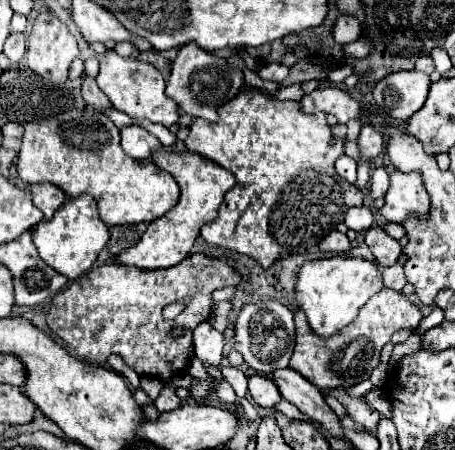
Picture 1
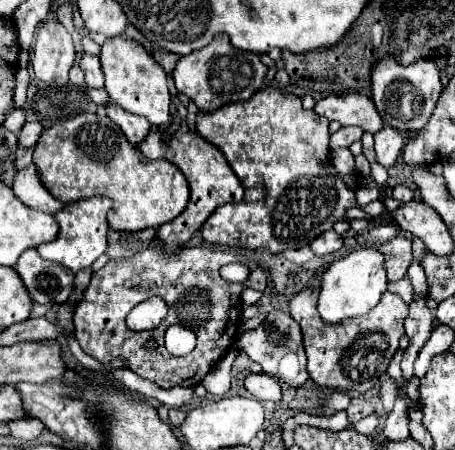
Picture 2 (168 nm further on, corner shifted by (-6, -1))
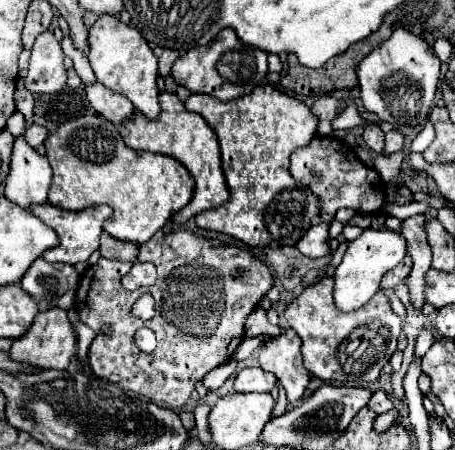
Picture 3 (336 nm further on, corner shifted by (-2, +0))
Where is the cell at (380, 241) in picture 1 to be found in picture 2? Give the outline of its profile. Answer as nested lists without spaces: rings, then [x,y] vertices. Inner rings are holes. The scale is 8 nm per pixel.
[[[394,237],[378,247],[378,251],[386,257],[384,269],[388,273],[388,281],[398,281],[406,275],[412,263],[412,243],[406,237]]]

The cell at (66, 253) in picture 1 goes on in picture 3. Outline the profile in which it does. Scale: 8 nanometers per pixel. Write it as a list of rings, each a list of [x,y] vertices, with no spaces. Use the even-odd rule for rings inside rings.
[[[36,204],[30,208],[30,212],[34,216],[38,216],[46,226],[50,226],[58,238],[60,238],[60,246],[44,252],[44,260],[46,262],[64,262],[64,264],[76,264],[76,262],[86,262],[90,258],[90,254],[94,250],[98,250],[100,246],[100,234],[102,234],[102,222],[112,214],[112,208],[108,206],[90,206],[86,210],[80,212],[70,212],[70,210],[62,210],[56,208],[52,204]]]

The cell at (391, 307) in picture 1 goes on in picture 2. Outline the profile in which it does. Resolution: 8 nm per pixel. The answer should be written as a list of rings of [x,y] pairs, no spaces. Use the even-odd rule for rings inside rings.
[[[304,289],[290,301],[290,315],[300,323],[304,333],[304,349],[308,357],[308,375],[320,387],[366,393],[372,389],[380,375],[386,373],[398,339],[404,335],[404,319],[408,317],[408,305],[396,293],[386,291],[380,303],[366,315],[342,321],[340,325],[324,325],[316,315],[316,297],[320,289]]]

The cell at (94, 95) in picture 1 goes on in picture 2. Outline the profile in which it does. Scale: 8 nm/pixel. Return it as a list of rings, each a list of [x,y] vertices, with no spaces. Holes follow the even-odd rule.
[[[84,53],[80,59],[80,67],[84,69],[84,75],[86,75],[86,79],[84,79],[86,87],[90,87],[90,89],[102,89],[104,87],[104,73],[102,73],[98,57]]]

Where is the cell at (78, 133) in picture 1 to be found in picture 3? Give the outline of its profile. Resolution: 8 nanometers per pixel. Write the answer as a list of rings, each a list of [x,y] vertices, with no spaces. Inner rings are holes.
[[[80,116],[68,122],[66,132],[52,134],[44,142],[46,156],[54,170],[48,202],[64,210],[84,210],[96,204],[108,204],[114,214],[106,220],[106,232],[116,240],[144,244],[148,242],[194,194],[194,178],[178,160],[132,150],[124,144],[118,128],[100,116]],[[94,132],[94,134],[92,134]],[[96,132],[100,132],[100,162],[96,150]],[[50,146],[54,150],[50,150]]]

